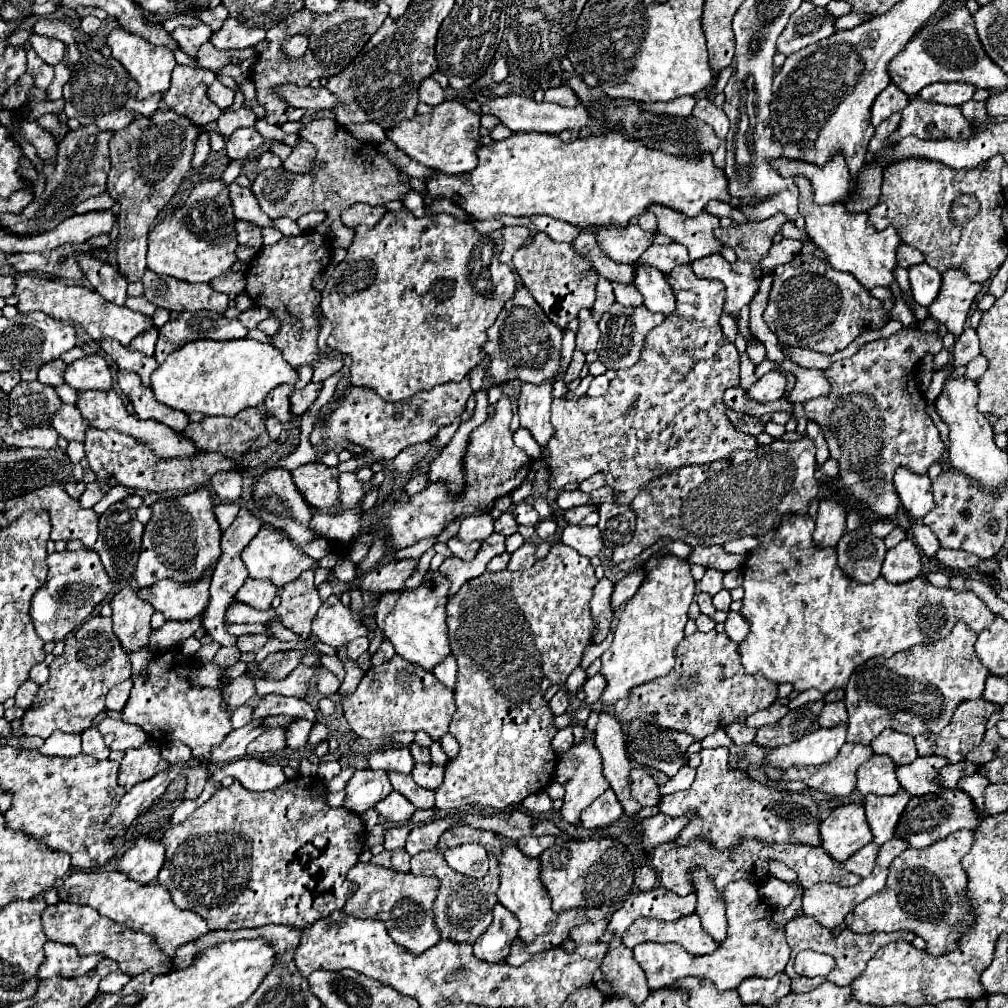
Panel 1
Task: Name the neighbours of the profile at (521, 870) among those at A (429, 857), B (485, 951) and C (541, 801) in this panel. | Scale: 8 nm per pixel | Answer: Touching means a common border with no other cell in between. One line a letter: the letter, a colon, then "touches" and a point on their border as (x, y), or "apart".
A: touches (498, 875)
B: touches (514, 916)
C: apart

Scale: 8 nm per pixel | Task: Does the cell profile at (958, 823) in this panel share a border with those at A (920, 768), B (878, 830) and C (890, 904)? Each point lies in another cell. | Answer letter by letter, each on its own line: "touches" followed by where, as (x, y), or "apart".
A: touches (926, 794)
B: touches (901, 816)
C: touches (940, 838)

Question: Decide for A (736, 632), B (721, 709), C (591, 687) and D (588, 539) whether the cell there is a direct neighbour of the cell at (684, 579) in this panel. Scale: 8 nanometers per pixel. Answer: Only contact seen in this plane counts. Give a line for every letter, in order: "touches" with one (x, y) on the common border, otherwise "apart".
A: apart
B: touches (652, 678)
C: touches (604, 687)
D: apart

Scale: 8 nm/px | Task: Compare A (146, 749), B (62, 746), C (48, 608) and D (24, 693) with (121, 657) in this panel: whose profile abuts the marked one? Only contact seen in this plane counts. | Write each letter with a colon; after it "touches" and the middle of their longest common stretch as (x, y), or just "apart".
A: apart
B: touches (63, 732)
C: touches (78, 627)
D: touches (34, 698)

